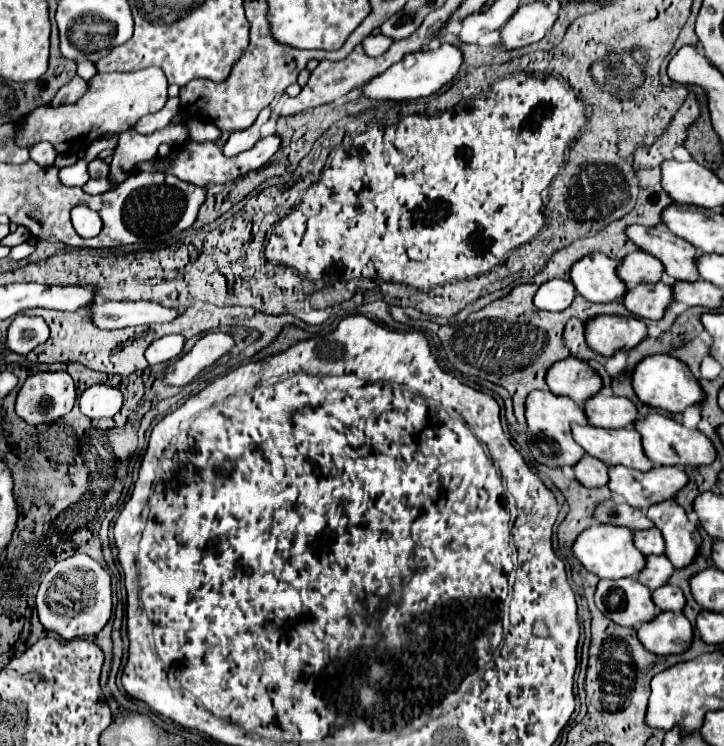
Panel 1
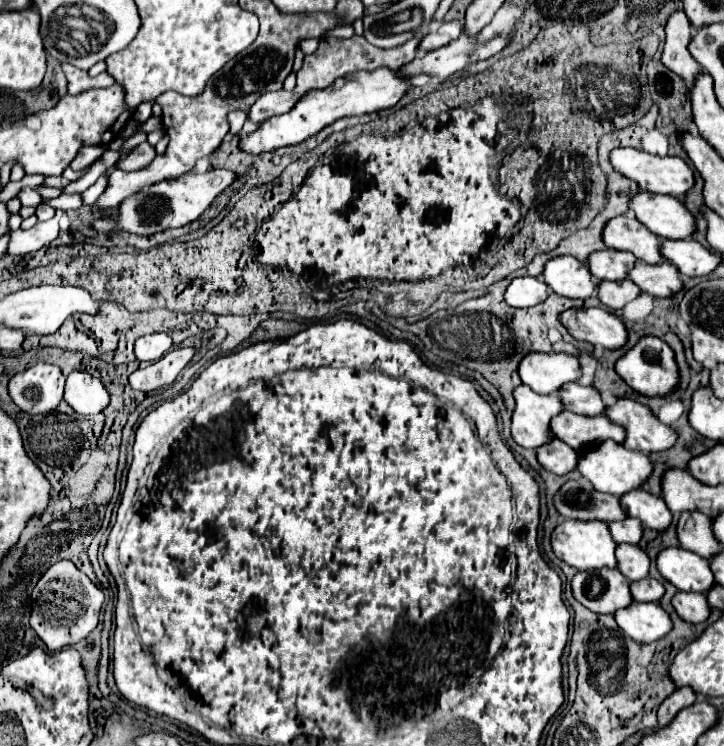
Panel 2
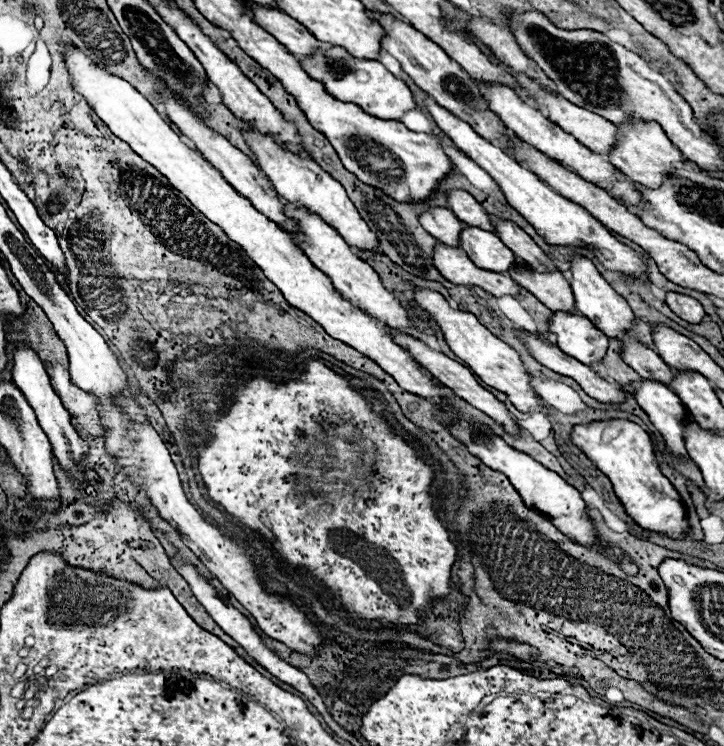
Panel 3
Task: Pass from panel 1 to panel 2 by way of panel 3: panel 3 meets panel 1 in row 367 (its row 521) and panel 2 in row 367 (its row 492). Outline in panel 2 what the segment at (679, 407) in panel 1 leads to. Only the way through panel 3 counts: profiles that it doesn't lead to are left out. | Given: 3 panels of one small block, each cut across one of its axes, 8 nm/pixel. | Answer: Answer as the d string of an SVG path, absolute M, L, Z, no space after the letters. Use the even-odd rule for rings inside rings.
M644 336L632 350L628 350L616 362L616 372L634 392L638 392L642 396L668 396L680 384L680 374L678 374L678 364L674 358L674 350L666 342L658 340L656 336Z

